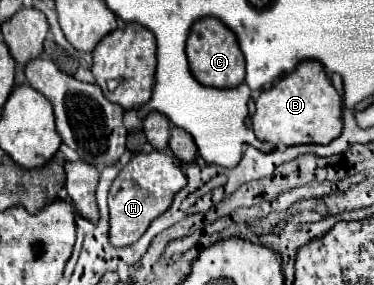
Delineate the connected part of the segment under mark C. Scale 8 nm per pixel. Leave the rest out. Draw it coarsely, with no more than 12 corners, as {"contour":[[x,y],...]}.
{"contour":[[216,18],[192,26],[190,72],[204,86],[244,82],[234,32]]}

